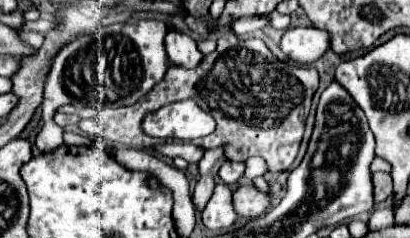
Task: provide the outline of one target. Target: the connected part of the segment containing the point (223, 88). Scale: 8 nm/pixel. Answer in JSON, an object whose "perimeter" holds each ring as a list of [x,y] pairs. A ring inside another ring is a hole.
{"perimeter":[[[228,25],[218,35],[216,51],[206,55],[200,67],[184,71],[182,67],[170,65],[164,79],[144,99],[132,107],[104,109],[92,119],[82,119],[78,127],[98,139],[118,141],[134,149],[154,149],[154,139],[140,131],[140,119],[166,103],[194,99],[216,119],[216,129],[208,137],[190,141],[192,145],[202,149],[226,145],[226,157],[230,161],[246,161],[248,157],[260,155],[266,159],[270,173],[280,173],[290,169],[296,159],[316,89],[318,71],[314,67],[284,63],[276,59],[262,41],[244,41],[236,37],[232,25]]]}

